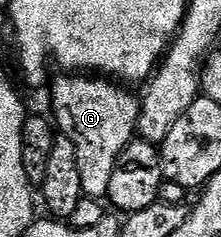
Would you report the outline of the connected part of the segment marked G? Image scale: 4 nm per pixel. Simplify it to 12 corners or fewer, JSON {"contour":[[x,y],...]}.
{"contour":[[103,76],[50,83],[54,125],[81,188],[107,198],[139,128],[140,99]]}

